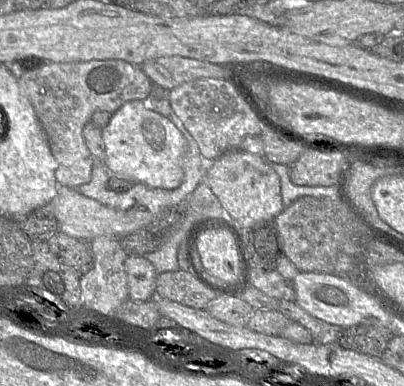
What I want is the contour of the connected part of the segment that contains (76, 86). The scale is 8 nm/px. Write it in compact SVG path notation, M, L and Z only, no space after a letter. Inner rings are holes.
M39 58L38 64L34 67L20 68L19 71L23 71L18 78L19 85L35 110L51 153L57 162L55 178L59 185L70 188L87 184L92 178L95 159L84 141L83 128L90 121L93 113L97 110L114 113L126 102L143 101L149 96L153 86L140 66L119 59L61 63L45 62Z

